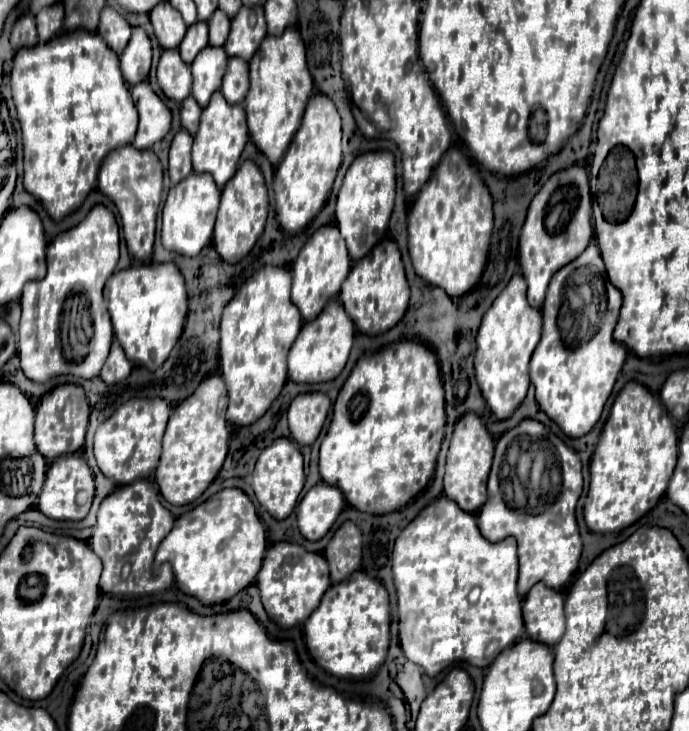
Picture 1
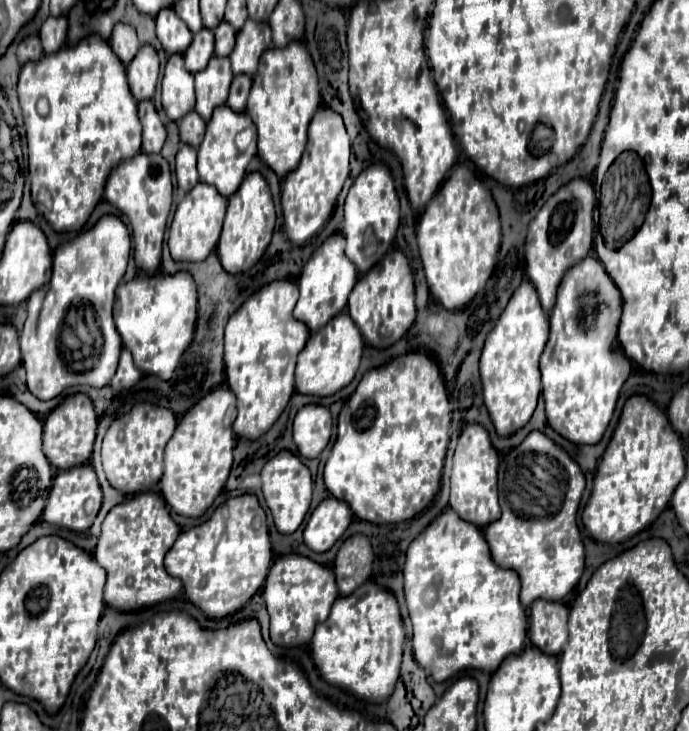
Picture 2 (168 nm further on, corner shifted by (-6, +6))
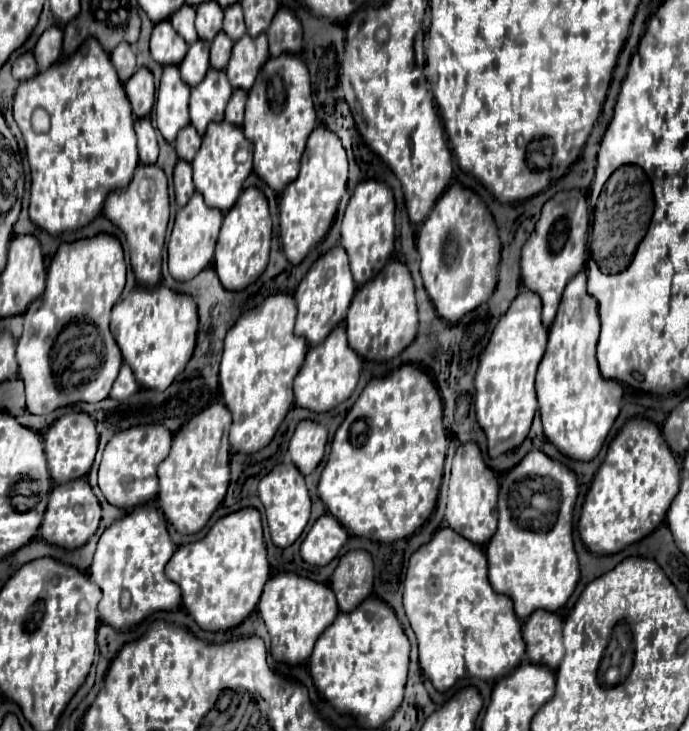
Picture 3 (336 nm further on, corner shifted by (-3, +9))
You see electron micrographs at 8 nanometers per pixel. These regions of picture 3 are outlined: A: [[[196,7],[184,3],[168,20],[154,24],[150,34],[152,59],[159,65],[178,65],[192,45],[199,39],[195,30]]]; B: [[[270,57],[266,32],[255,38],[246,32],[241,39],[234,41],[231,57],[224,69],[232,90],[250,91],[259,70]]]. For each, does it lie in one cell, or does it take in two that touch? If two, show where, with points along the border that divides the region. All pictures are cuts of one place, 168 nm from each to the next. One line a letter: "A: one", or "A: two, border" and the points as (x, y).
A: two, border (168, 19), (174, 30), (188, 44)
B: one

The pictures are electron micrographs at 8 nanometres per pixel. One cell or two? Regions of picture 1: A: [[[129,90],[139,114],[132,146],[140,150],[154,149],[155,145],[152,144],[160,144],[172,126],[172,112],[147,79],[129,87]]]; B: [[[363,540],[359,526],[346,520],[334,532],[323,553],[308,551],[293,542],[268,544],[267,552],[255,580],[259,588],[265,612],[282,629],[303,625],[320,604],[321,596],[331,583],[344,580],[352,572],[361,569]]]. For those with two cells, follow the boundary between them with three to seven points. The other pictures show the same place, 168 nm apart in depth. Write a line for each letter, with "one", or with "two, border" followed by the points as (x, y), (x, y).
A: one
B: two, border (323, 553), (328, 564), (331, 582)

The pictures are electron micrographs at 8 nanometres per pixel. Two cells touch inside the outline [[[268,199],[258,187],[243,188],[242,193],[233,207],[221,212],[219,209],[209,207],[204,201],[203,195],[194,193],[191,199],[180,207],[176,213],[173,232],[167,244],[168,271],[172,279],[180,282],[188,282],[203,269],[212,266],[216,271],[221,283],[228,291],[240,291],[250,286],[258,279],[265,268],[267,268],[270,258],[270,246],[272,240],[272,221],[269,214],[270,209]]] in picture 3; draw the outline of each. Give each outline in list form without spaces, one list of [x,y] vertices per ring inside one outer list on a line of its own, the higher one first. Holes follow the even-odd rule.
[[[258,187],[243,188],[233,207],[224,213],[212,268],[228,291],[240,291],[258,279],[270,258],[272,221],[268,199]]]
[[[194,193],[191,199],[178,209],[173,225],[173,232],[167,244],[168,271],[172,279],[188,282],[203,269],[212,266],[218,235],[221,230],[224,213],[209,207],[203,195]]]

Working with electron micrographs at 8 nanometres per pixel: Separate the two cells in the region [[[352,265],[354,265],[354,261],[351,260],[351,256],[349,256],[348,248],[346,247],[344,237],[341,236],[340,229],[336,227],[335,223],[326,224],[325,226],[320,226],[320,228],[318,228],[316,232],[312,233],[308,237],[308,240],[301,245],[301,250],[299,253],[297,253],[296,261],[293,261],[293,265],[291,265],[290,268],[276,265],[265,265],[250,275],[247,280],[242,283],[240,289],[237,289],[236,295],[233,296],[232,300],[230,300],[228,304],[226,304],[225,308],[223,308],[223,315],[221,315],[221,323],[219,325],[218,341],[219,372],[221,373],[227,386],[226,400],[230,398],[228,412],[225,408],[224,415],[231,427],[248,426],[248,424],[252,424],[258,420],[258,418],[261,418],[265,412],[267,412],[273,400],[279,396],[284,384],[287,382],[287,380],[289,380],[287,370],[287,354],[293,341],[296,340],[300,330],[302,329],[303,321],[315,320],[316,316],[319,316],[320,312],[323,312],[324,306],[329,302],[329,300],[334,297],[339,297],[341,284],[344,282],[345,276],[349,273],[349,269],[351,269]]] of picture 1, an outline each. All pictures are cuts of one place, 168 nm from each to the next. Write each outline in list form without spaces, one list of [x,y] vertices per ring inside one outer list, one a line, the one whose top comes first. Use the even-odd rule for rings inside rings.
[[[335,223],[320,226],[308,237],[290,267],[292,303],[300,310],[303,321],[315,320],[329,300],[339,297],[341,284],[352,265],[354,261],[351,260],[344,237]]]
[[[265,265],[250,275],[223,308],[219,325],[219,372],[230,398],[224,415],[231,427],[248,426],[267,412],[289,380],[287,354],[303,319],[291,298],[289,267]]]

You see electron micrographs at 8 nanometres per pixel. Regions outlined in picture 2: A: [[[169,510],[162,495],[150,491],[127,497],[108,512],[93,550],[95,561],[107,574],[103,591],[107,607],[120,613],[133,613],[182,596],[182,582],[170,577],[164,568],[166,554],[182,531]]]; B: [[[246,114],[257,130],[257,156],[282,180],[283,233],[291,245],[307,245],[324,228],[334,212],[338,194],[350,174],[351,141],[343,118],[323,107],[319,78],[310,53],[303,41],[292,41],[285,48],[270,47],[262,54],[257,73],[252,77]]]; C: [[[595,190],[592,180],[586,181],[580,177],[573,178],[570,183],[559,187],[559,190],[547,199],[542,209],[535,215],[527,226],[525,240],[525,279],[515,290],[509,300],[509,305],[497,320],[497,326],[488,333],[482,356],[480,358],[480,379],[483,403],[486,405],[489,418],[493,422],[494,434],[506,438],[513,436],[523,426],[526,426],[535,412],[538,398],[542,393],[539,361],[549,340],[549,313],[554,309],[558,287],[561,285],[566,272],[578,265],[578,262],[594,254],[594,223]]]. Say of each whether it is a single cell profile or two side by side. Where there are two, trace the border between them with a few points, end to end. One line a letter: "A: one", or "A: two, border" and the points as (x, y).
A: one
B: two, border (322, 106), (313, 114), (309, 121), (307, 140), (297, 166), (283, 178)
C: two, border (526, 277), (537, 291), (541, 307), (547, 314)

